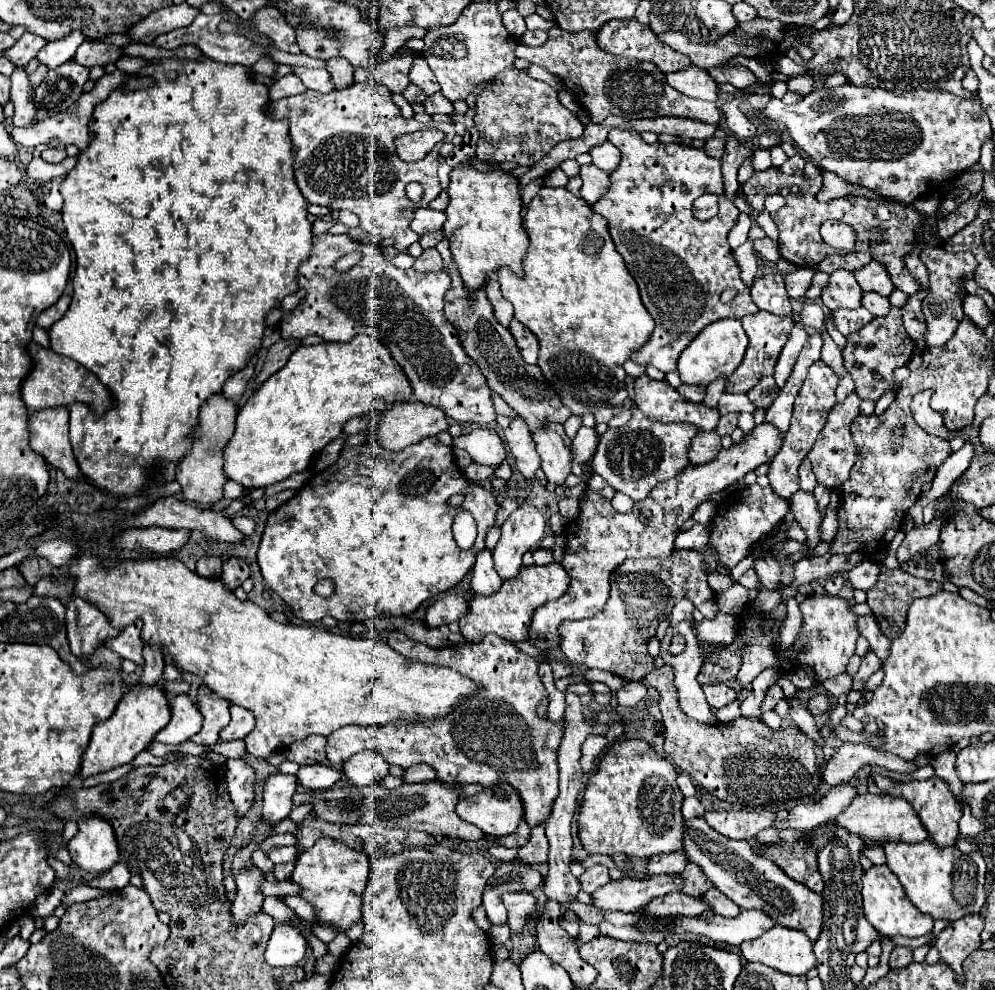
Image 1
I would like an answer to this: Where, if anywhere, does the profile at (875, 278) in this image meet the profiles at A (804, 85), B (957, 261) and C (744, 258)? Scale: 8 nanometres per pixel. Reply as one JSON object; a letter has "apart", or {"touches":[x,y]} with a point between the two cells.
{"A":"apart","B":"apart","C":"apart"}

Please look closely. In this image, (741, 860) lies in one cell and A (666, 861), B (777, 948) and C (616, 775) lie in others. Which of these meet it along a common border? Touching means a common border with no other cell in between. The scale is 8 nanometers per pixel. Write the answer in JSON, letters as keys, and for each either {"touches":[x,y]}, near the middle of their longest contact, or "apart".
{"A":{"touches":[685,854]},"B":{"touches":[795,929]},"C":{"touches":[683,833]}}

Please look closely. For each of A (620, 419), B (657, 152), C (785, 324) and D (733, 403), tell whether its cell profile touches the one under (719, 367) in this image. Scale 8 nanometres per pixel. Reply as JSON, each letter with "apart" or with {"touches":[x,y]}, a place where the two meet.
{"A":"apart","B":{"touches":[699,332]},"C":{"touches":[742,358]},"D":"apart"}

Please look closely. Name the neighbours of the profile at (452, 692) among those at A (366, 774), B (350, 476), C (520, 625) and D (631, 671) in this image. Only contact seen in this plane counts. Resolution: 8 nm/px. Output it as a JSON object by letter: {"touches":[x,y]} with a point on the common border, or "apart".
{"A":"apart","B":{"touches":[307,623]},"C":"apart","D":"apart"}

